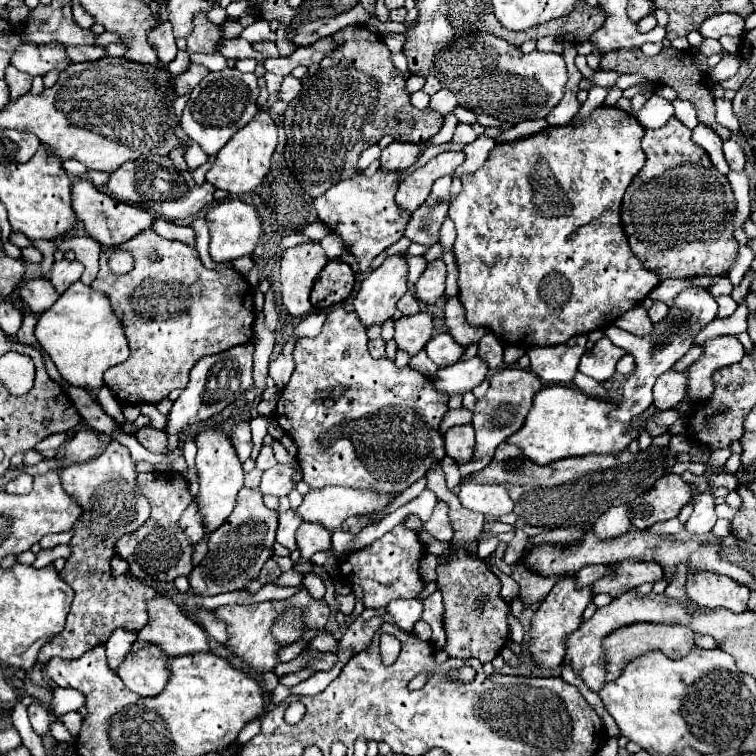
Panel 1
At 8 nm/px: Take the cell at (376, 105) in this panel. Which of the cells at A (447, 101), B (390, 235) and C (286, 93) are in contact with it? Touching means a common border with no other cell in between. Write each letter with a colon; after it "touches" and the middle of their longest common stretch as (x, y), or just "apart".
A: touches (436, 110)
B: touches (336, 183)
C: touches (299, 93)

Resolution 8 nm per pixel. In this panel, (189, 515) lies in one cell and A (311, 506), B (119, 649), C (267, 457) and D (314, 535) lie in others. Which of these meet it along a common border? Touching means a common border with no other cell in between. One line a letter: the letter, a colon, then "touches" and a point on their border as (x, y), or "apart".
A: apart
B: apart
C: apart
D: apart

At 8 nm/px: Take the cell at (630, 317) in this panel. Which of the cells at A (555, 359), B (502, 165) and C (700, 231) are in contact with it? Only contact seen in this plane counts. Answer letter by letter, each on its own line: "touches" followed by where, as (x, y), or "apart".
A: apart
B: touches (626, 311)
C: apart

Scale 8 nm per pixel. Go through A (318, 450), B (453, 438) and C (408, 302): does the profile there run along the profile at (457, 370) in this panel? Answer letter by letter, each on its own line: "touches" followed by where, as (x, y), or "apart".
A: touches (436, 390)
B: apart
C: apart

